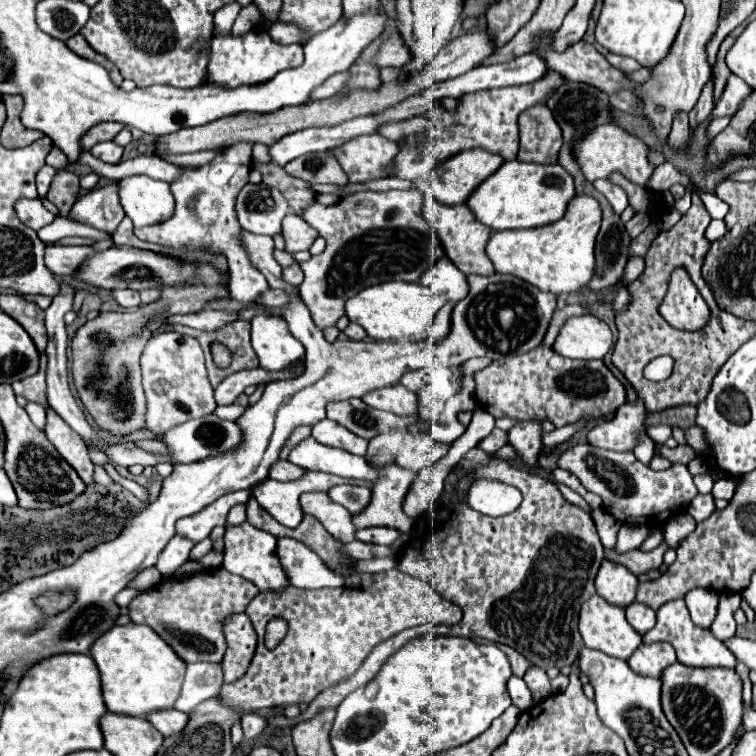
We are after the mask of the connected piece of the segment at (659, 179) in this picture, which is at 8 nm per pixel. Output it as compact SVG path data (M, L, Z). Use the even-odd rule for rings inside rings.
M664 162L662 166L656 168L656 172L652 174L652 180L650 180L650 190L668 190L670 184L676 184L680 182L682 186L688 186L688 176L682 176L678 174L678 170L674 168L672 162Z

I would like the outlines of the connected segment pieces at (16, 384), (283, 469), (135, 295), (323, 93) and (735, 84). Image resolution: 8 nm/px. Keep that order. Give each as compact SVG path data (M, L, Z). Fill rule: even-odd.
M45 352L40 355L40 370L36 376L26 380L14 380L11 386L16 396L24 396L28 402L36 402L40 406L48 406L48 386L46 386L47 357Z
M282 460L282 462L276 462L276 466L272 466L268 477L274 480L282 480L282 482L288 482L288 480L298 480L306 474L308 470L306 468L300 468L288 460Z
M112 290L110 294L124 308L140 306L140 292L136 292L136 290Z
M350 70L334 74L330 80L326 80L322 86L318 86L310 98L330 98L330 94L336 94L346 82L350 80Z
M730 76L728 84L724 88L724 94L720 98L720 102L714 108L716 116L734 116L738 112L738 108L742 106L742 102L752 94L752 90L748 88L748 84L742 82L742 78L738 76Z

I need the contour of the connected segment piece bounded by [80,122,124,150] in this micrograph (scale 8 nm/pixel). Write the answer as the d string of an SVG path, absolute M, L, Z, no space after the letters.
M100 122L98 126L92 126L92 128L88 130L88 134L84 134L84 136L80 138L80 144L82 144L84 150L90 150L92 146L96 146L96 144L100 144L100 142L112 140L122 128L124 128L124 126L118 124L118 122L104 122L104 124Z

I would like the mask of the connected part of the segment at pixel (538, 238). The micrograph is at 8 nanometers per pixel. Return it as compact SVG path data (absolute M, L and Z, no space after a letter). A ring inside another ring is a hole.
M574 196L560 222L530 230L494 232L486 246L486 254L500 274L512 274L524 282L530 282L538 290L556 296L574 294L586 288L596 272L594 244L600 230L600 220L602 212L592 196Z

